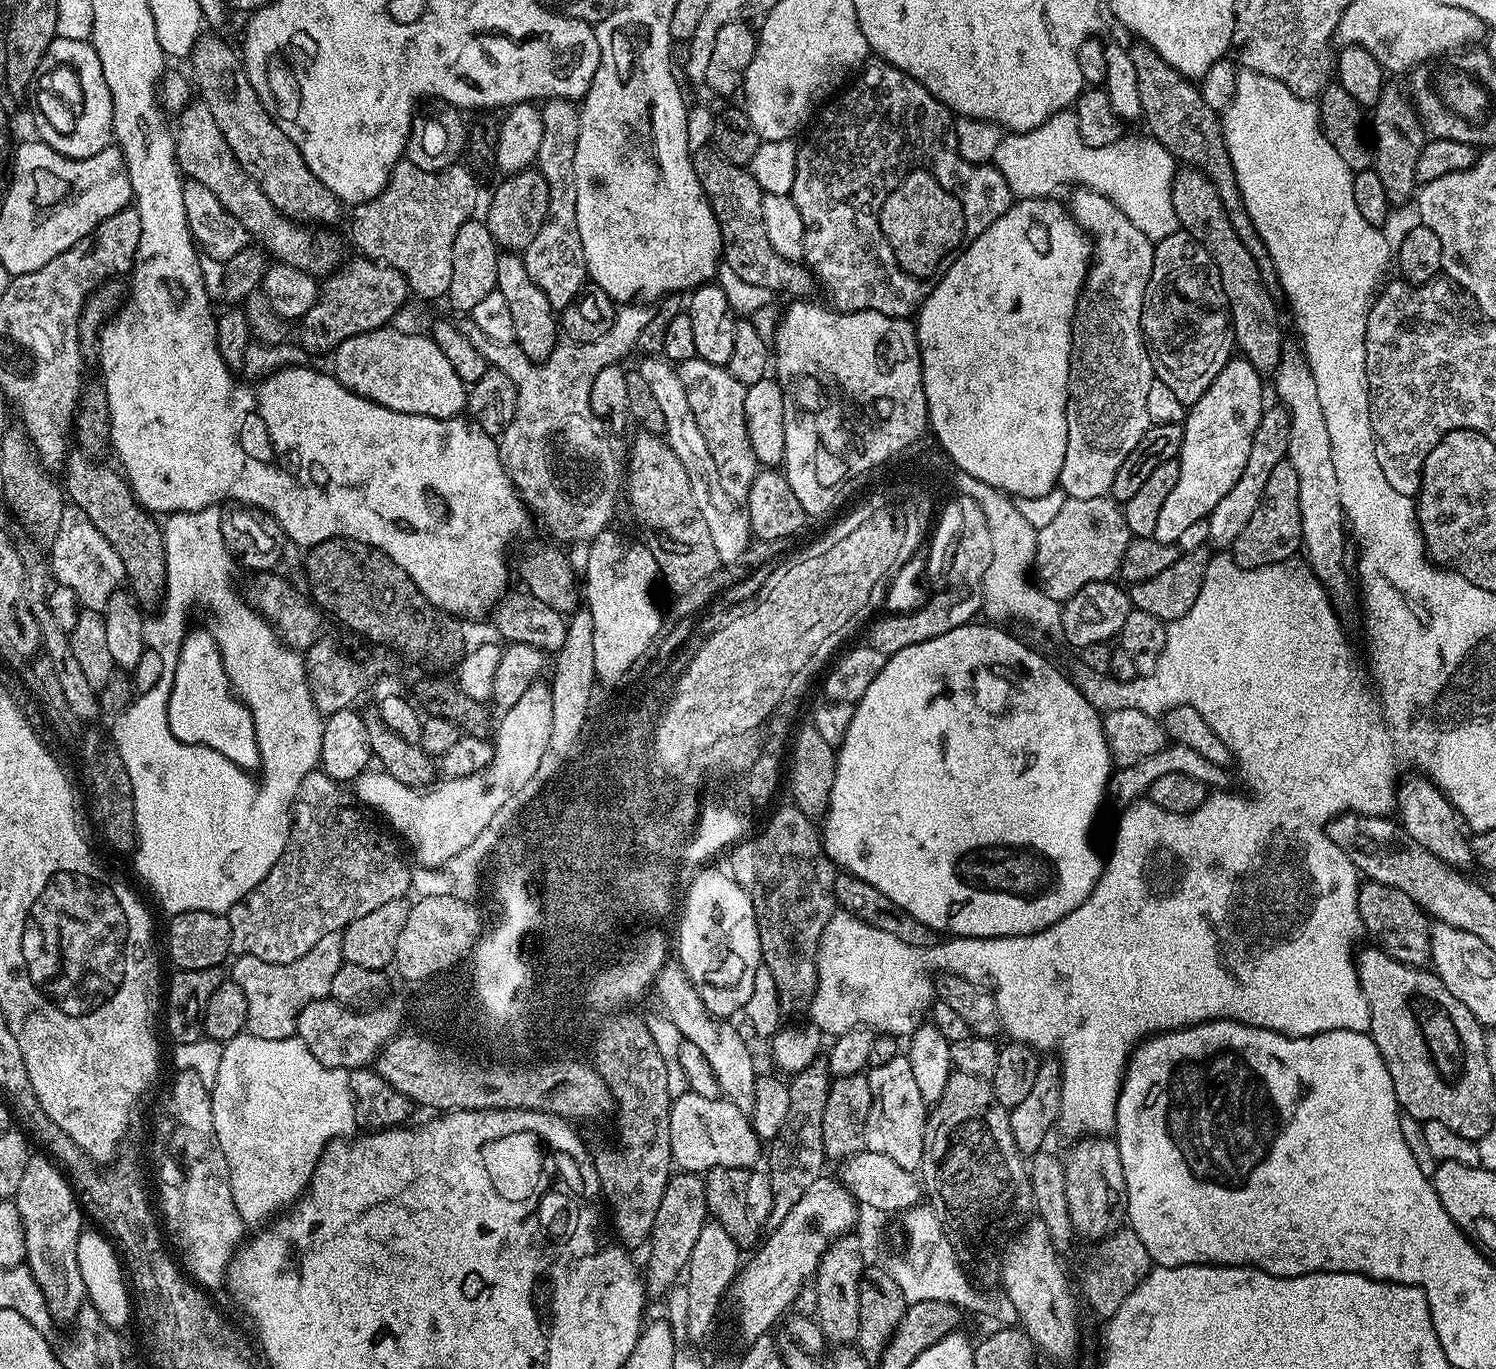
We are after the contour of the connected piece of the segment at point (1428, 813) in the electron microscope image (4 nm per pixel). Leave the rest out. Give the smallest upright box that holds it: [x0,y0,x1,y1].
[1396,775,1473,870]

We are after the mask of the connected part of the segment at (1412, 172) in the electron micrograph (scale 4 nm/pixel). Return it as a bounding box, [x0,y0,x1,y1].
[1370,82,1426,205]

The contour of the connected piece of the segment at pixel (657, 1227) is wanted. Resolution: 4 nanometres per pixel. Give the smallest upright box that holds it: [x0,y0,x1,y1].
[643,1172,708,1301]

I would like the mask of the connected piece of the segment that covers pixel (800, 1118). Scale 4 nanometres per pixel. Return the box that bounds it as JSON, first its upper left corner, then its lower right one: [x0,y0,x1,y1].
[766,1058,830,1229]

